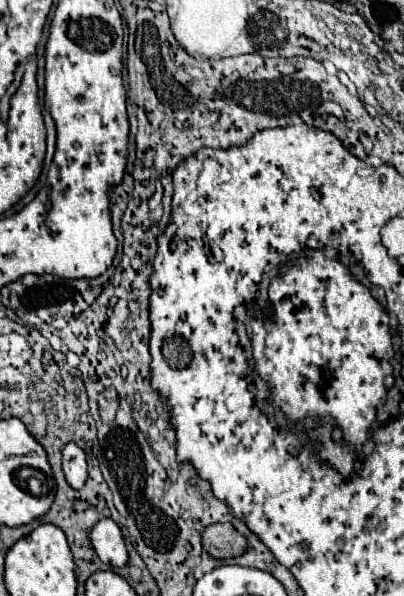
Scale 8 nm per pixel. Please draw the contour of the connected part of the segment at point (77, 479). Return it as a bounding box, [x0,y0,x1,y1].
[61,443,87,489]

